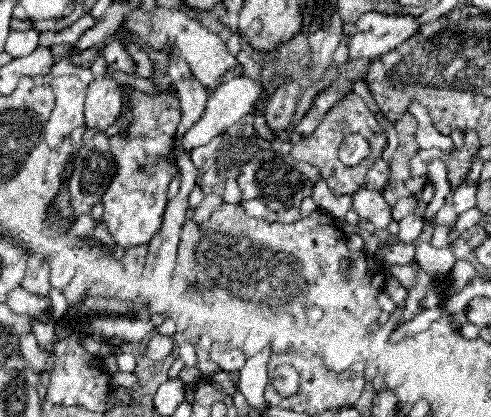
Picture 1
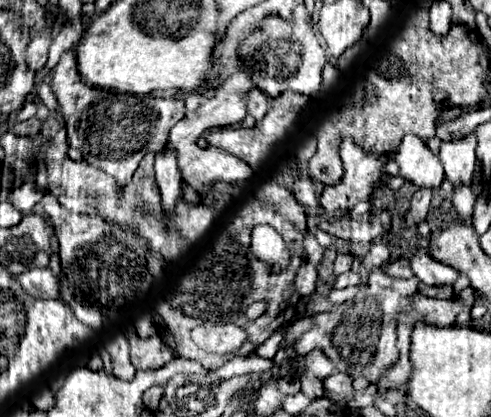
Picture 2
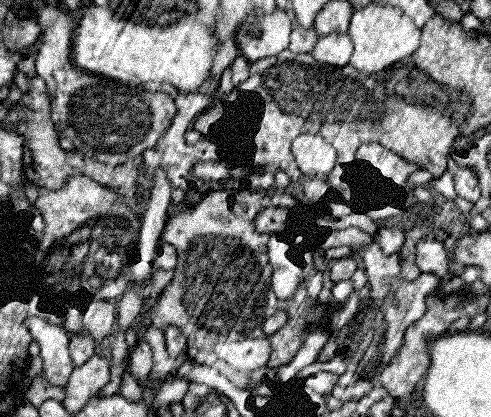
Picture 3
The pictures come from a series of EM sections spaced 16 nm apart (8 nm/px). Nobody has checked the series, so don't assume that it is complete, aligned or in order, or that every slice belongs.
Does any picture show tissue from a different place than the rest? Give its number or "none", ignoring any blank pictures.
1

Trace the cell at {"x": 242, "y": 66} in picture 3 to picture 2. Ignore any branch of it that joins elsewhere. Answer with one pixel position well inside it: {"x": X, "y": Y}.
{"x": 256, "y": 102}

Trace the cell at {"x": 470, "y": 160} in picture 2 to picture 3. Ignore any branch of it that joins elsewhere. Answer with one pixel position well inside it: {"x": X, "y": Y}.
{"x": 468, "y": 187}

